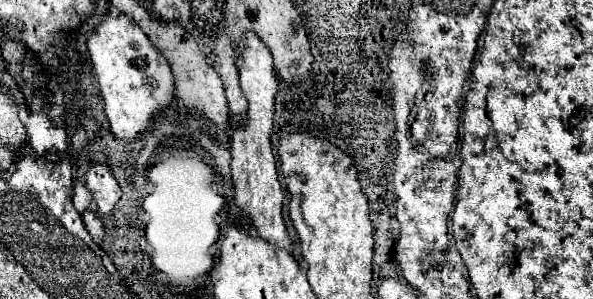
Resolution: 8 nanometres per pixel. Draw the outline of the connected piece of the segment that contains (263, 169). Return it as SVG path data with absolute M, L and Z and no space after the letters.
M244 32L238 48L236 48L236 68L240 72L240 86L248 100L248 112L246 120L234 130L232 136L232 180L234 180L234 200L236 204L250 214L252 222L258 228L258 234L268 240L270 244L276 244L284 250L290 250L290 236L286 232L284 220L282 220L282 202L284 202L284 190L280 184L280 176L276 170L276 160L272 154L270 134L272 134L272 122L274 122L274 96L278 90L278 80L272 68L272 56L270 50L258 40L254 32Z

